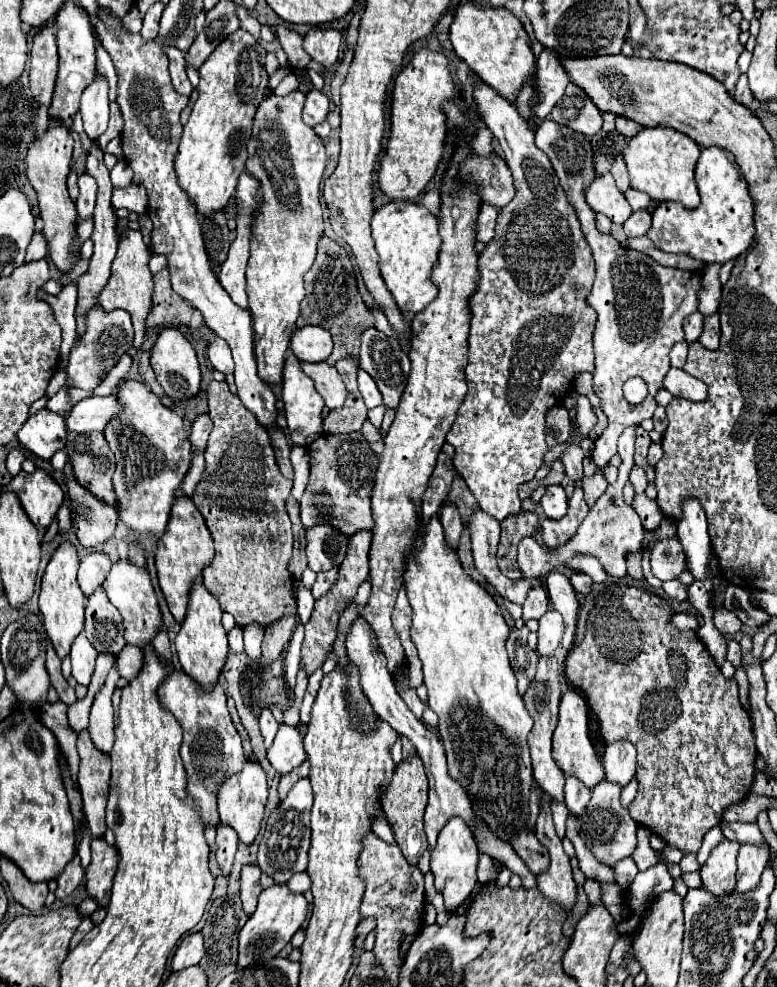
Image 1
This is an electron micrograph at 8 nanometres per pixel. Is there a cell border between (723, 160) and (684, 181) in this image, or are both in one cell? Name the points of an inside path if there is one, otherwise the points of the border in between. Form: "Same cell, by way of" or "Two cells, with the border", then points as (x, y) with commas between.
Two cells, with the border (657, 204), (678, 202), (689, 210), (698, 208), (701, 201), (695, 182), (695, 166), (700, 158), (701, 148)

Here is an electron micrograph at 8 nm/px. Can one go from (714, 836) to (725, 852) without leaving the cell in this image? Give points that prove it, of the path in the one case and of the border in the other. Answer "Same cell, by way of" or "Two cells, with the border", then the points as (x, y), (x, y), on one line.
Two cells, with the border (701, 866), (704, 865), (704, 863), (706, 863), (709, 854), (712, 852), (712, 849), (716, 845), (722, 843), (722, 841), (726, 840)

